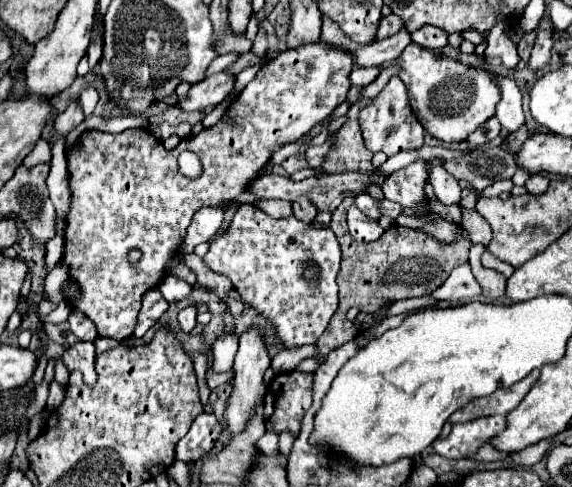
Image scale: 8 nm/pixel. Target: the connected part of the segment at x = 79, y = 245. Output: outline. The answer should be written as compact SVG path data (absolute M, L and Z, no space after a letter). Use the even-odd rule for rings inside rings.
M324 43L302 45L298 49L288 49L276 55L274 63L258 71L254 81L250 81L238 99L230 105L214 127L202 129L198 135L184 137L176 149L164 149L162 141L156 139L146 129L126 129L118 135L88 129L78 137L78 143L68 151L68 171L70 171L70 191L72 203L66 215L64 229L64 255L62 265L68 267L70 281L78 287L78 295L70 299L70 305L94 321L100 337L110 337L122 341L132 335L136 327L136 317L140 311L142 295L160 285L168 275L168 263L178 257L180 245L186 237L186 229L200 207L220 207L230 209L232 201L246 193L250 183L256 179L260 169L272 159L272 153L282 145L300 139L316 123L324 121L336 105L344 101L350 81L348 73L352 69L352 55L328 47ZM190 149L204 161L204 173L198 179L186 179L178 171L180 151ZM138 247L142 259L138 265L126 261L126 251Z

